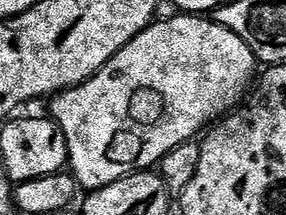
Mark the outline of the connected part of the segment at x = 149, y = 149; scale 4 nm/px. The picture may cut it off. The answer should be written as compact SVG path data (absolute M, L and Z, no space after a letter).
M175 16L170 18L169 21L160 19L149 25L133 41L126 43L126 47L122 47L122 51L118 51L118 55L114 55L114 59L110 59L110 63L106 63L106 67L102 67L93 77L86 79L86 83L76 85L72 89L64 89L51 98L52 113L50 112L50 117L51 120L59 125L60 130L64 132L64 138L68 144L70 172L76 178L77 186L81 190L100 189L104 185L114 183L118 179L129 177L131 173L148 171L153 167L159 166L161 159L170 151L174 151L174 147L178 147L182 143L193 140L197 135L203 134L209 126L231 113L233 109L237 108L245 100L246 94L249 92L250 86L258 73L258 62L256 56L250 51L250 47L246 47L246 43L242 43L242 39L238 39L238 35L234 35L234 31L222 27L216 20L209 19L207 16Z

